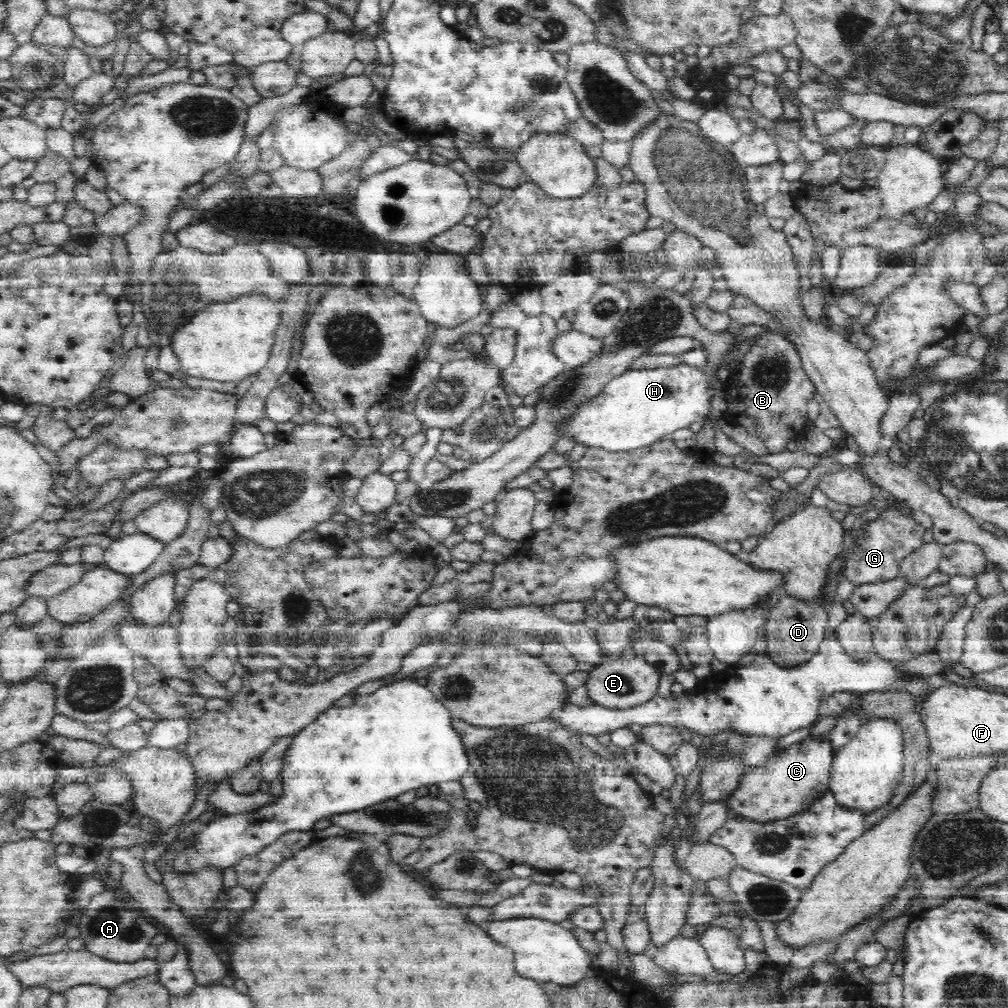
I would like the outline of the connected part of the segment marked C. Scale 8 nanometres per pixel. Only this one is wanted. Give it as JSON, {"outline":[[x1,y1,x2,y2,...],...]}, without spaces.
{"outline":[[809,736,776,751,766,764,747,768,738,788,726,800,730,819,768,823,801,813,829,790,833,756,834,749,827,739]]}

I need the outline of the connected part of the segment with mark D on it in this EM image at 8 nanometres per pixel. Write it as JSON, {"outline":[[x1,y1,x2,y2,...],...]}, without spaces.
{"outline":[[788,595,778,600,775,608,771,609,764,626,767,641,765,654,782,668,810,660,819,648,820,642,824,640,824,632,829,628,829,616,824,602,801,602,800,599]]}

